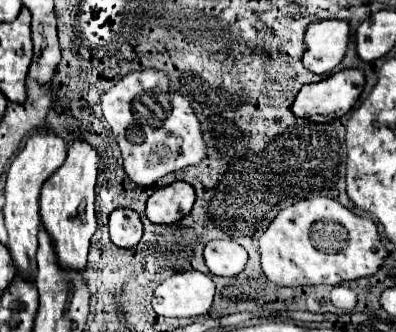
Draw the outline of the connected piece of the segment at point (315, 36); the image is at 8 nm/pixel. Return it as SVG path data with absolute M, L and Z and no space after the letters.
M325 19L305 29L303 65L307 71L323 75L341 63L349 43L347 21Z

